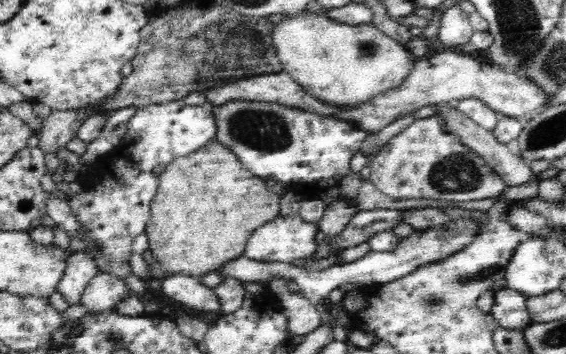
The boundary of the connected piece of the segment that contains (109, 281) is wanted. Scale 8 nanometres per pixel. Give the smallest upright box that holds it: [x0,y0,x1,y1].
[80,273,129,313]

